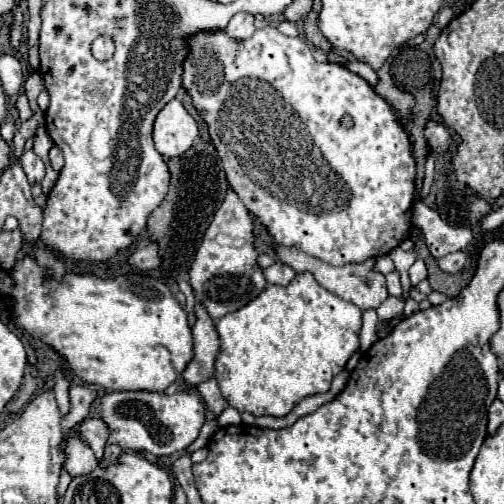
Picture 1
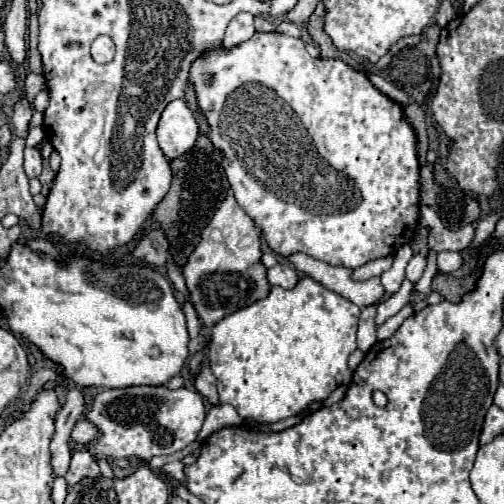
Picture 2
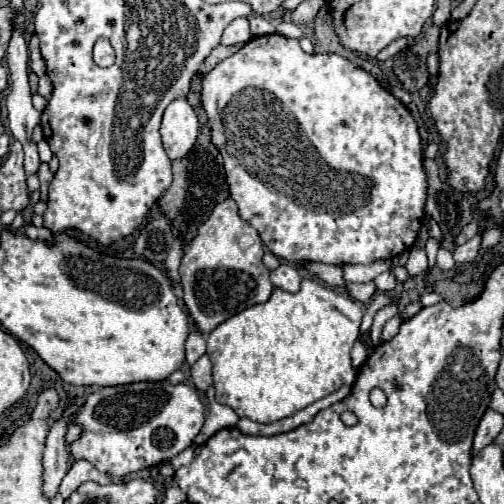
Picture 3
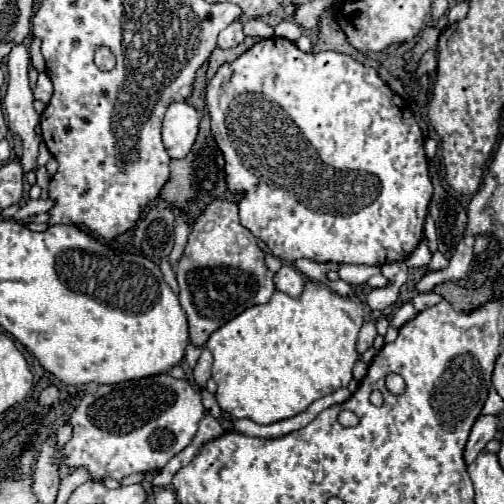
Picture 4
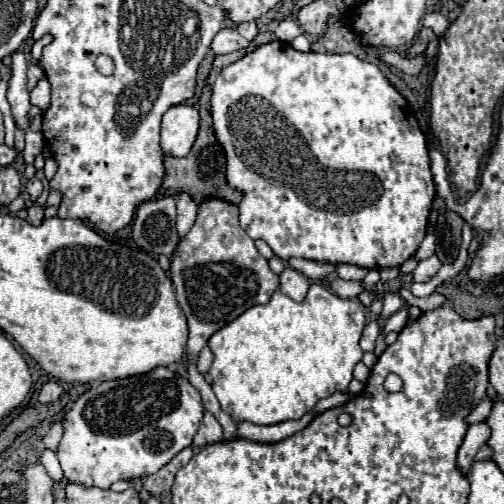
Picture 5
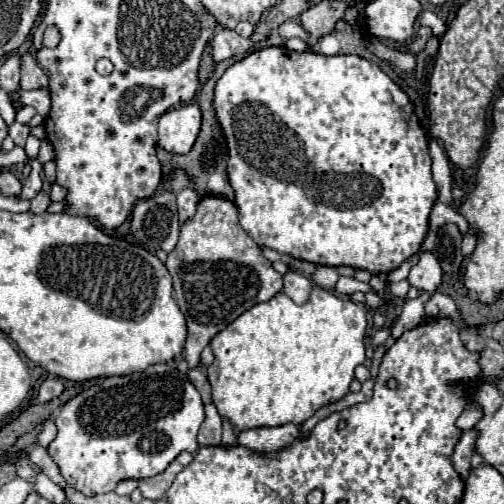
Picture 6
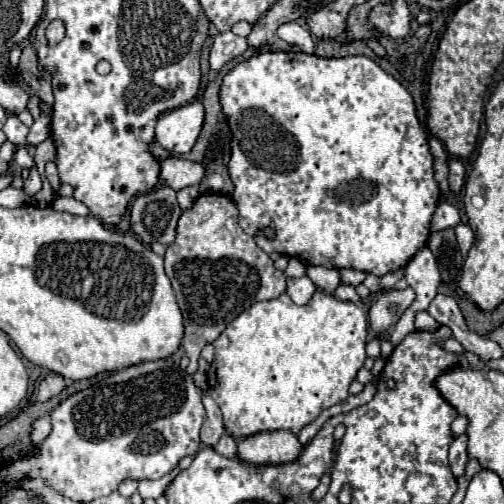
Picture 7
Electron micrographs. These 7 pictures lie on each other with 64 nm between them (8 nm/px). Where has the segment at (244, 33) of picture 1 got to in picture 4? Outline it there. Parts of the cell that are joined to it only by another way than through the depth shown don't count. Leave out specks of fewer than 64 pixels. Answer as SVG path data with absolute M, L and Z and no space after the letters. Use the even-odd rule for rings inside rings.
M232 22L228 28L224 28L218 36L218 46L220 48L234 48L240 42L244 42L244 32L242 32L242 22Z

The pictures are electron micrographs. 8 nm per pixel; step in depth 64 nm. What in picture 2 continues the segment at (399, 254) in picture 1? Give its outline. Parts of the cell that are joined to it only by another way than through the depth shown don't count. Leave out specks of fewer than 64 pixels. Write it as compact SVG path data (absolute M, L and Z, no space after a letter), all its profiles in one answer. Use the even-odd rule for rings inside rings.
M406 278L404 282L402 282L402 288L396 292L396 294L392 294L392 296L388 296L388 298L384 298L380 304L378 304L378 316L376 316L376 324L380 326L380 324L384 324L390 316L394 316L394 314L398 314L406 304L408 304L408 300L410 300L410 294L412 294L412 290L414 290L414 284Z

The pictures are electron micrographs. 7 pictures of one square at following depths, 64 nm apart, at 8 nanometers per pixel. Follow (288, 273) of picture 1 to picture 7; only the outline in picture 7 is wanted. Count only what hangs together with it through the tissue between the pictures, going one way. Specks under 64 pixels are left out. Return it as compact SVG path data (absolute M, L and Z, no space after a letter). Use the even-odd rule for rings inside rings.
M308 276L288 278L286 294L294 300L294 304L306 304L312 298L314 290L316 290L316 286L314 286L314 282Z

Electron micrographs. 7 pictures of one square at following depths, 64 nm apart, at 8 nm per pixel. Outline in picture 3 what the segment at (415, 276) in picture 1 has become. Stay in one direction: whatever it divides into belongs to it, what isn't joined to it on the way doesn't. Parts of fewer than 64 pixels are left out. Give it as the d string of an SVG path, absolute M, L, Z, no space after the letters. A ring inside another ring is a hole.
M410 250L410 258L406 262L406 270L408 270L408 276L418 276L426 270L428 266L428 258L426 258L426 252L424 250Z

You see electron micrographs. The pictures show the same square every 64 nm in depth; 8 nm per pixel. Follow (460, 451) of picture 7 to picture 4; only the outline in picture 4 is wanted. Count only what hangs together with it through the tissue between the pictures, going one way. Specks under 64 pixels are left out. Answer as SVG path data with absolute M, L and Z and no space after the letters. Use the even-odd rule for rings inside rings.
M480 416L470 432L466 450L464 450L464 460L468 464L472 464L472 460L476 460L476 456L486 448L486 444L496 436L500 428L500 418L498 416Z

